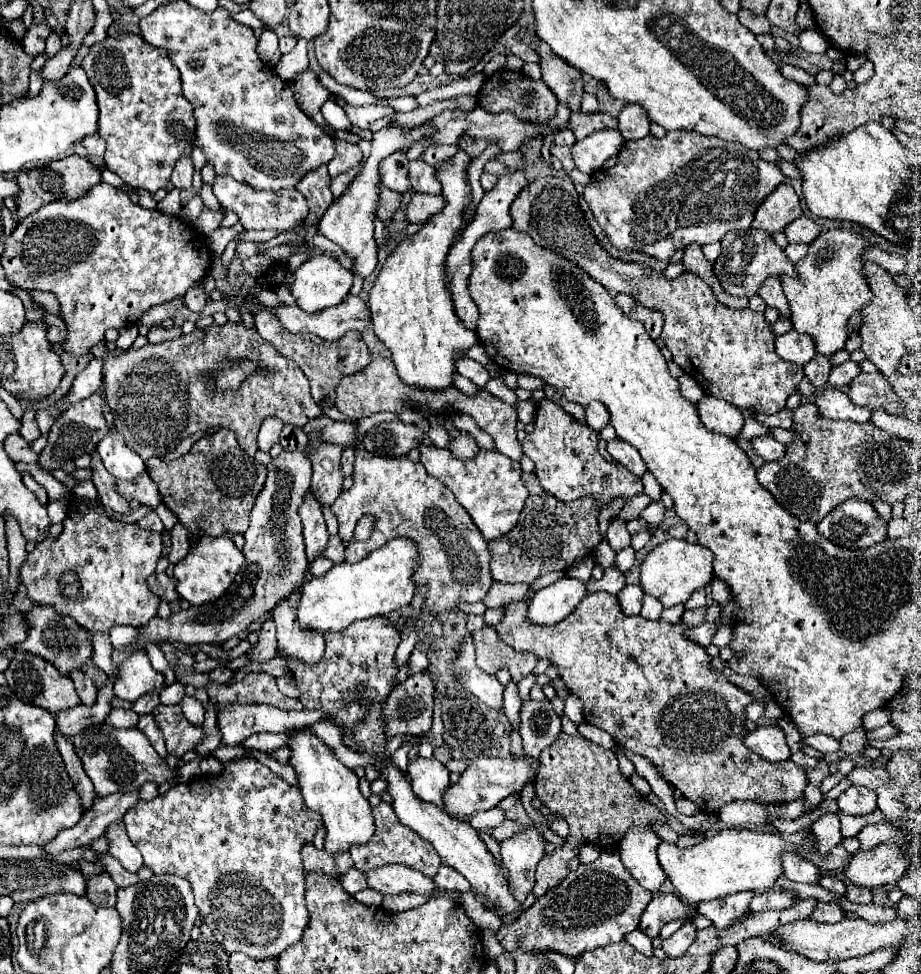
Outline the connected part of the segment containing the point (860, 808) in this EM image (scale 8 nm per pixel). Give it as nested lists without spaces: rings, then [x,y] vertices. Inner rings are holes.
[[[850,786],[836,804],[842,814],[870,814],[876,810],[876,792],[866,786]]]

